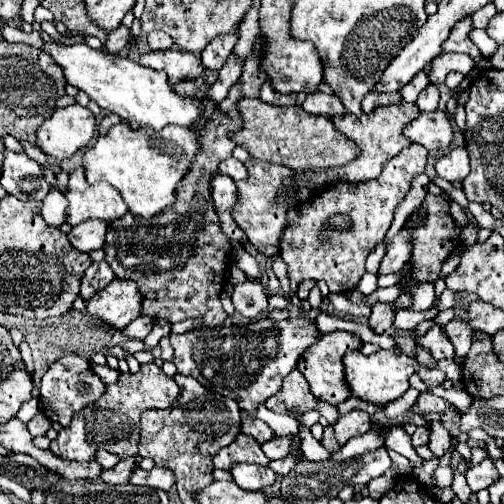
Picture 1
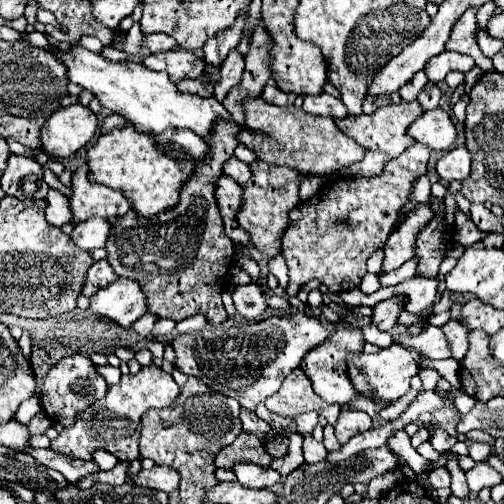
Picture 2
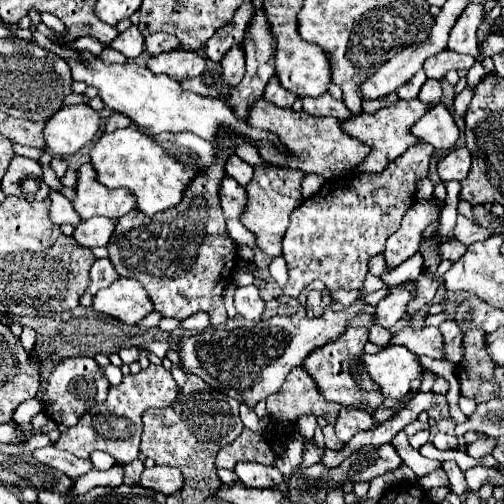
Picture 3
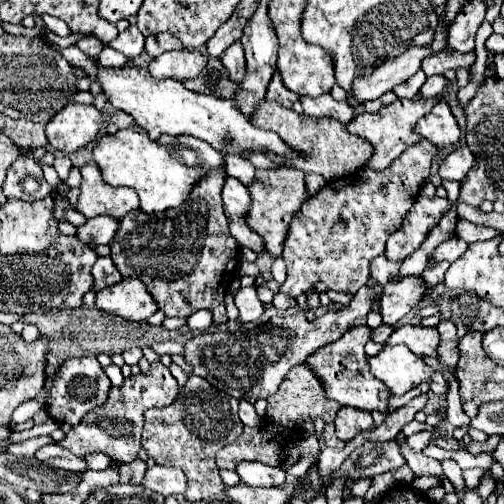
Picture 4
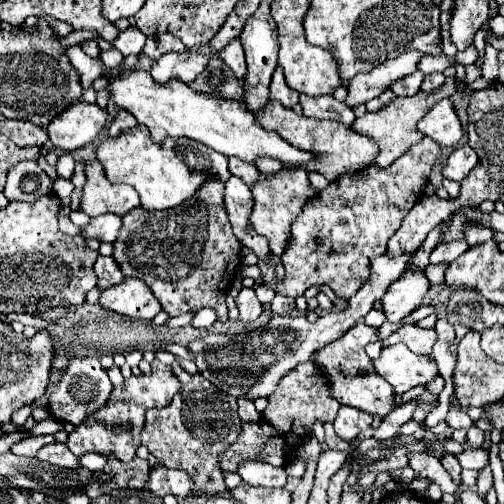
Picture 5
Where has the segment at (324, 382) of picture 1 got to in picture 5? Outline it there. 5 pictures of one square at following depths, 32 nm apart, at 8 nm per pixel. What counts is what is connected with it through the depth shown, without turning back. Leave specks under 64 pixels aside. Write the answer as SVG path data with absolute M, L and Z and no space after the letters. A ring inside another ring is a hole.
M356 324L342 338L320 348L320 352L316 352L316 356L312 356L310 360L316 362L316 366L328 376L328 384L332 388L334 400L338 400L344 406L352 406L352 408L358 408L358 410L364 410L370 414L386 416L394 408L396 394L394 394L392 386L388 386L388 382L372 370L370 358L364 352L366 344L376 342L376 340L378 340L378 328L366 326L366 324Z

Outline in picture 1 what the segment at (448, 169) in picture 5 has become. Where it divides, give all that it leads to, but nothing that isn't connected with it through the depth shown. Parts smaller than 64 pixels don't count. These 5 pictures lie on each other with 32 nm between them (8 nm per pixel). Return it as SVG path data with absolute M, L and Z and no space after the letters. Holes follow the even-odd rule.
M454 148L436 162L436 172L444 180L464 180L470 172L470 158L466 148Z

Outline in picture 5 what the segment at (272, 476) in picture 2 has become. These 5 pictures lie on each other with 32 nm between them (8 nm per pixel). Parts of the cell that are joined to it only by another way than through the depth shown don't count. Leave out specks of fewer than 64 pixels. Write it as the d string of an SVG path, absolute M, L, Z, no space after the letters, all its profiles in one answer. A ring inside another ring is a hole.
M244 462L238 468L240 478L250 486L278 486L286 484L286 470L264 462Z

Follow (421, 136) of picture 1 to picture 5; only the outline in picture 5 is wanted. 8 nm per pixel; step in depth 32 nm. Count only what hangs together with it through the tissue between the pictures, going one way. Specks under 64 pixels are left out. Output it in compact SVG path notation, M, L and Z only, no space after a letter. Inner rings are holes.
M440 100L418 124L418 130L432 138L442 148L452 148L462 138L462 126L460 120L452 108L450 100Z

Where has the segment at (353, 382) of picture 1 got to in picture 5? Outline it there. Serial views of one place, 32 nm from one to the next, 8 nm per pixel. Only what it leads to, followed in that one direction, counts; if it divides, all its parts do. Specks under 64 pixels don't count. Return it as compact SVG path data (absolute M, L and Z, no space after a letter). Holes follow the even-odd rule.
M404 344L388 346L380 352L380 358L372 360L374 372L380 374L396 394L404 394L414 386L428 384L438 374L432 356L420 356L410 352Z

